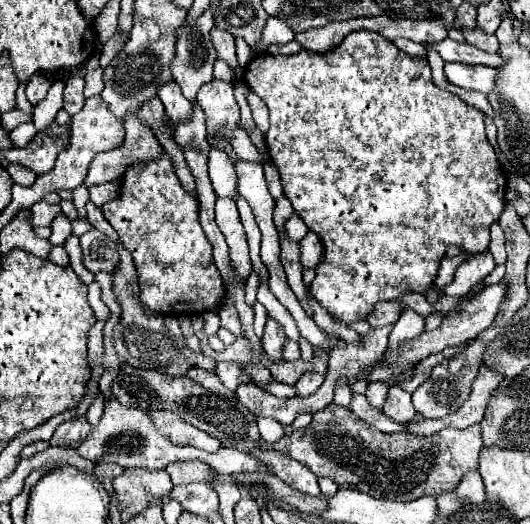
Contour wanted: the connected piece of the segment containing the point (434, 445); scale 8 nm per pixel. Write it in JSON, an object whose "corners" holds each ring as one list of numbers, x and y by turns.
{"corners":[[328,406,316,412,312,424,304,430,294,430,274,446,262,442,262,448,274,448,308,464,316,476,328,476,340,486,360,490,374,498,408,502,420,496,440,496,452,492,468,470,478,468,478,454,482,448,480,424,458,430,444,428,434,436,422,434,384,434,356,418,356,414,342,406]]}

